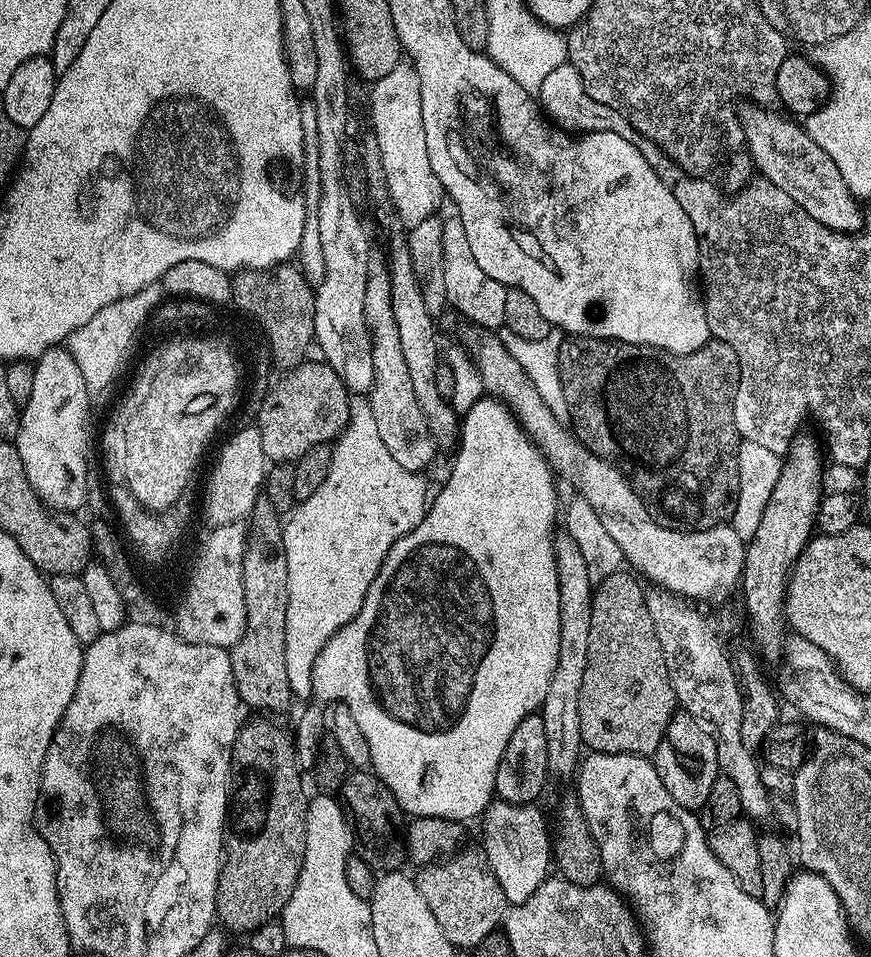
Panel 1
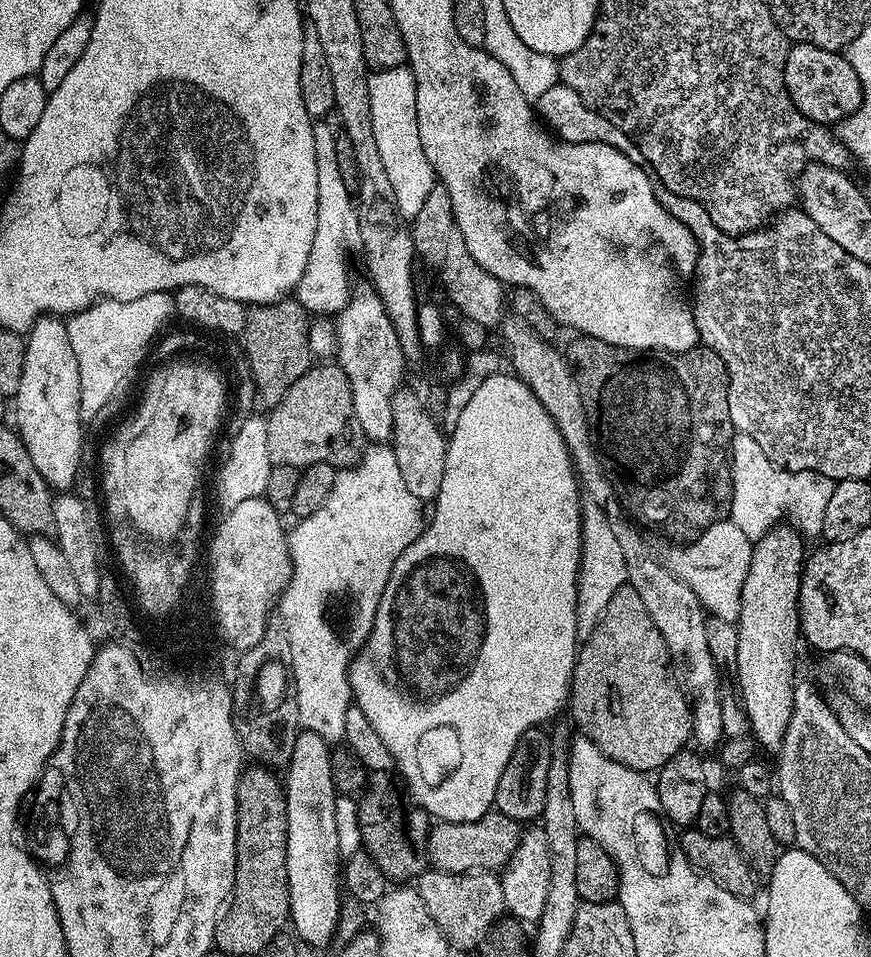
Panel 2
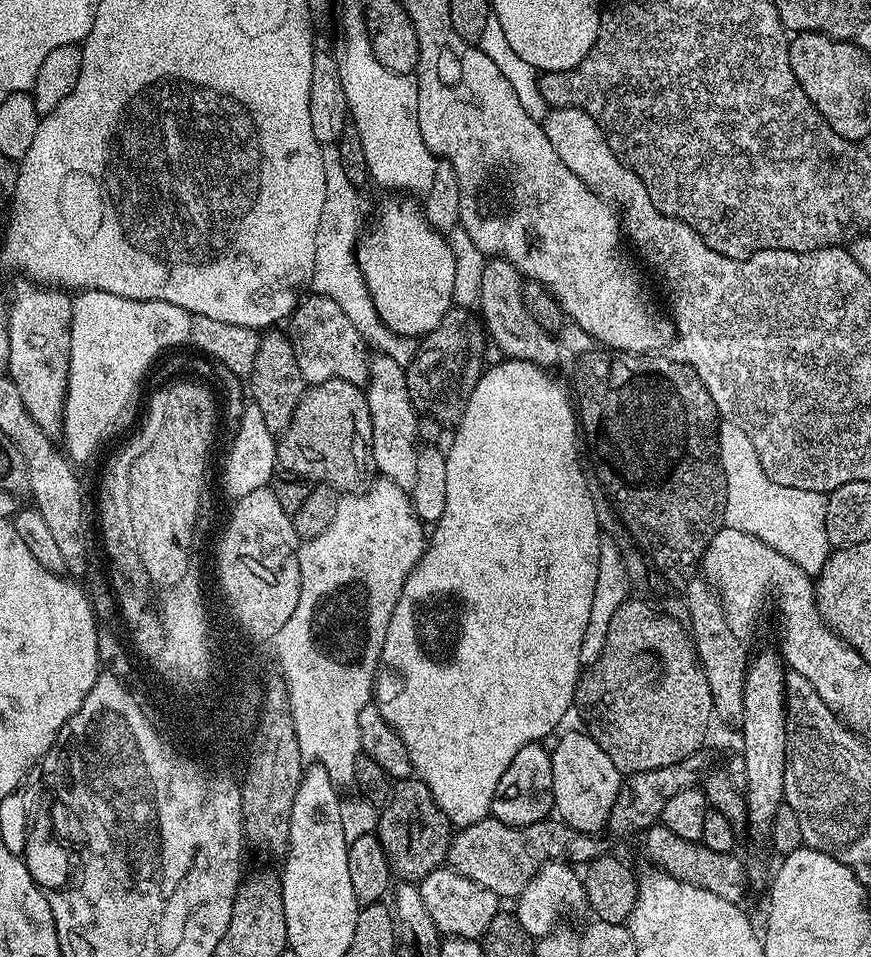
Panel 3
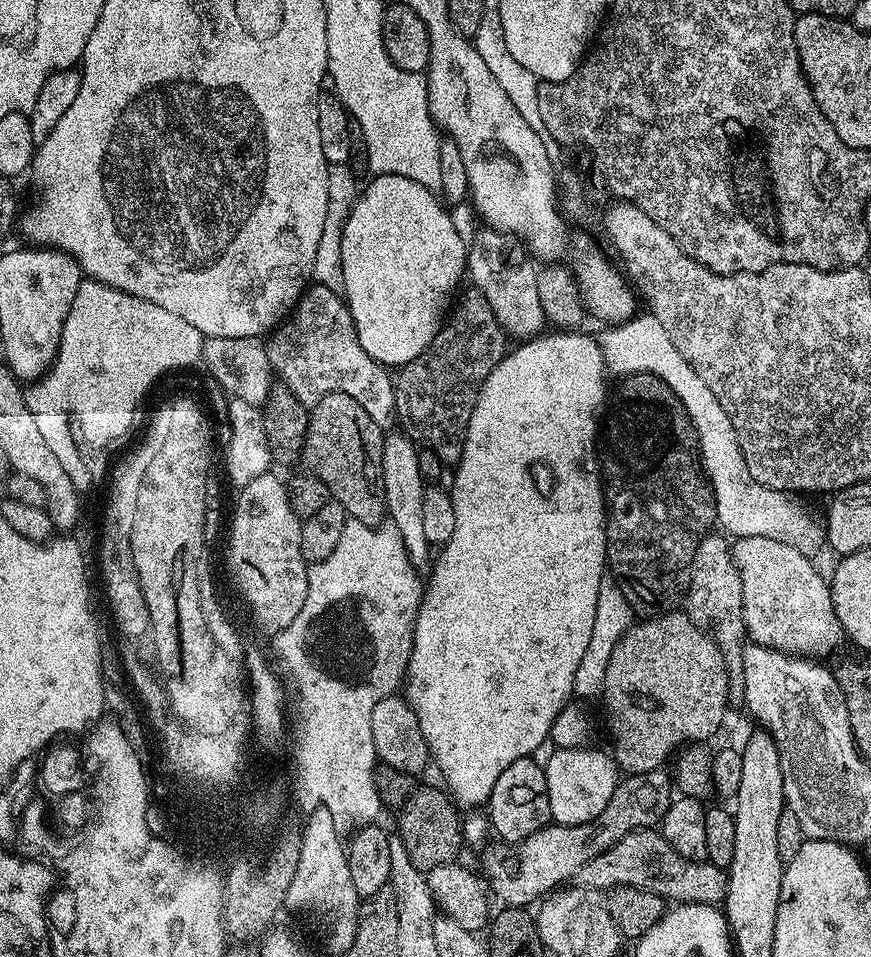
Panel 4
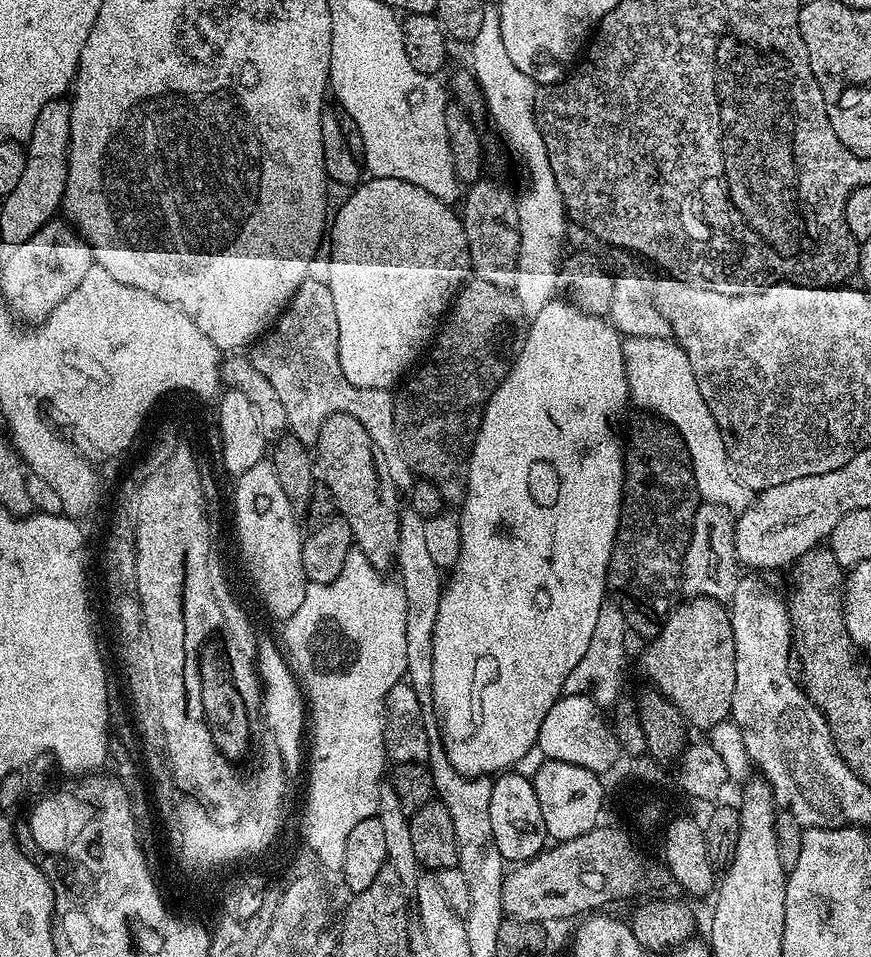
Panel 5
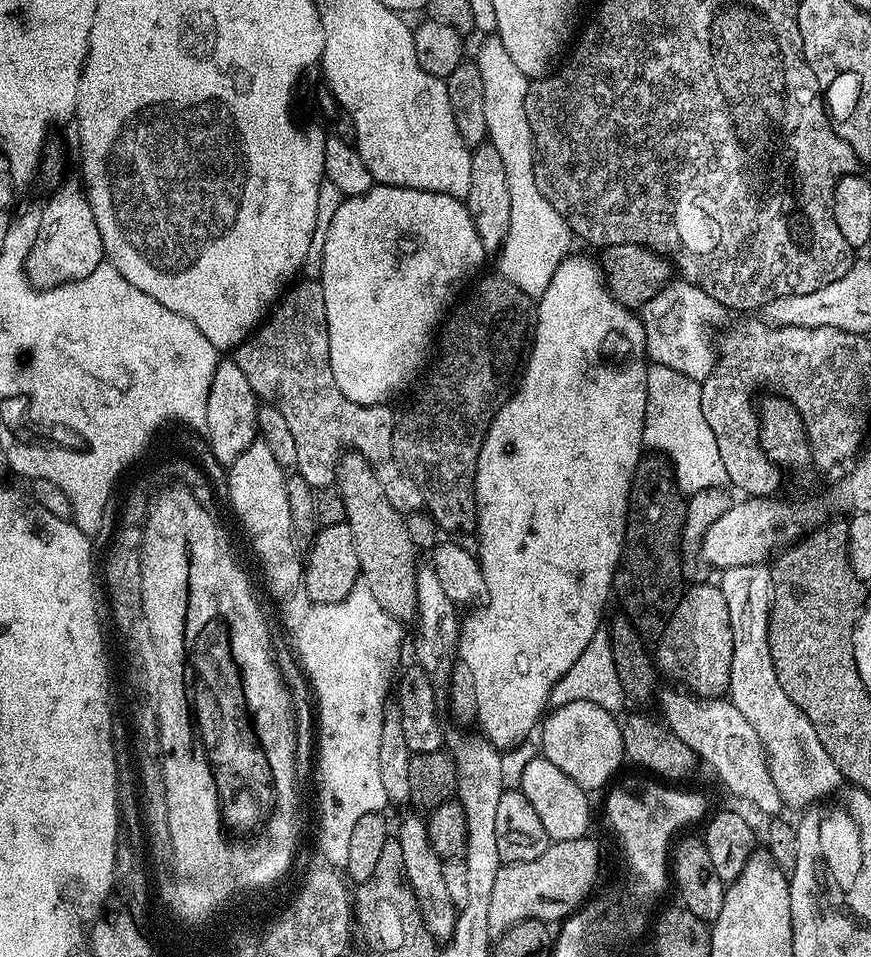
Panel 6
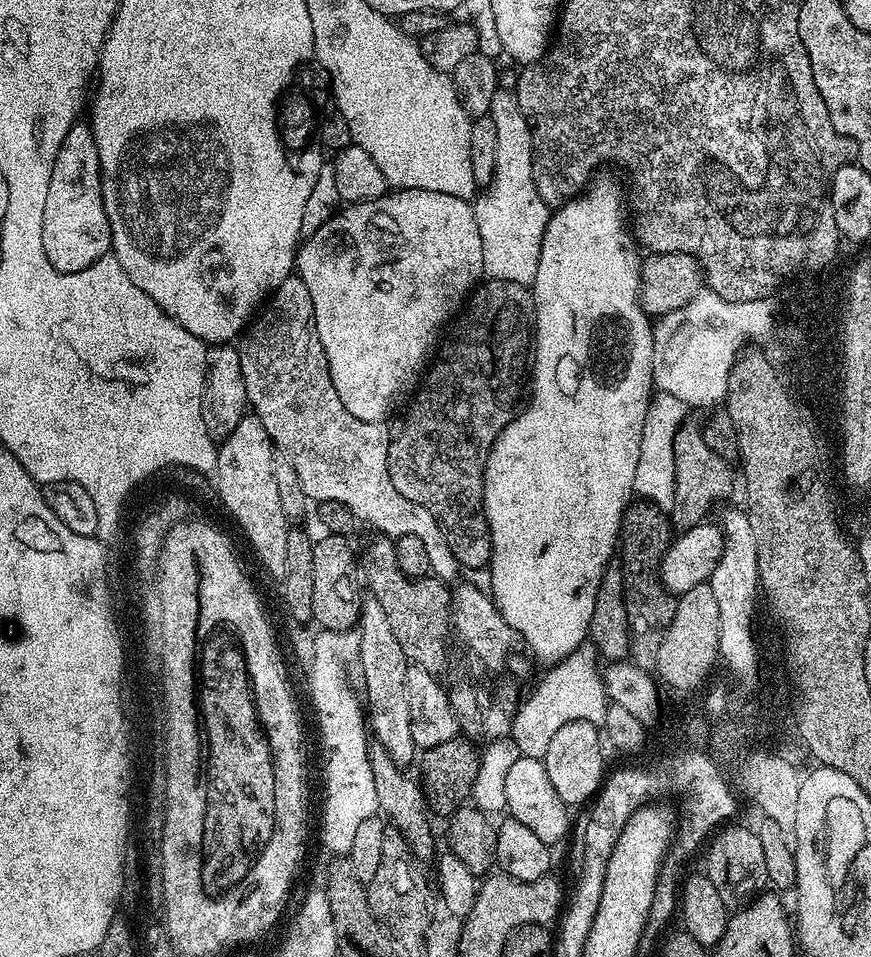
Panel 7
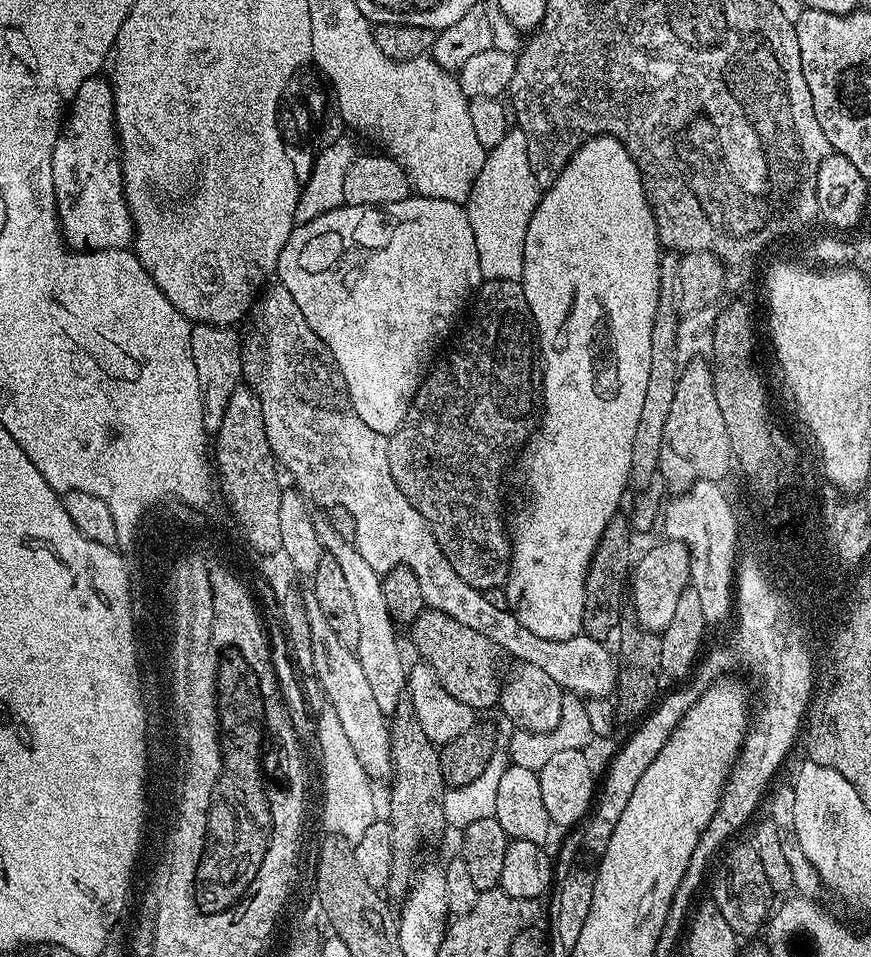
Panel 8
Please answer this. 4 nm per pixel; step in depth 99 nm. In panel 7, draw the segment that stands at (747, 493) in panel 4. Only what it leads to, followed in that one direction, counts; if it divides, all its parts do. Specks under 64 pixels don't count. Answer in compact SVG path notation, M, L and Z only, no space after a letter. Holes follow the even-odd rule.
M657 391L646 410L646 422L642 426L642 446L638 454L638 470L634 470L633 493L641 501L653 504L655 508L668 510L672 507L674 491L674 473L672 470L672 439L677 428L686 423L686 414L690 409L674 394Z

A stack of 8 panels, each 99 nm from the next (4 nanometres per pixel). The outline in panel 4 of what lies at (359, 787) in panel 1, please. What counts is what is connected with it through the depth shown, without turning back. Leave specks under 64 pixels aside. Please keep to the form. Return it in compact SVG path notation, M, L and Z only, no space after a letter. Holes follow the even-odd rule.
M416 786L398 812L400 815L398 835L406 846L411 862L418 871L425 874L434 866L453 863L459 857L456 855L459 854L460 848L465 847L461 813L456 813L458 808L451 795L443 787L440 788Z

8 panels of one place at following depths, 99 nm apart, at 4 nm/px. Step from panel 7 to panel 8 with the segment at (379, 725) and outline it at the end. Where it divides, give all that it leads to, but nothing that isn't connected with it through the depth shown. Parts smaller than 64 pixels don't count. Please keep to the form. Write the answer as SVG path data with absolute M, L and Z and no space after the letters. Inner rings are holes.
M320 518L315 521L316 533L320 539L320 544L327 555L333 556L338 562L338 567L342 570L342 575L346 577L346 586L350 590L350 599L354 602L354 607L358 617L358 646L354 649L356 657L359 659L362 670L369 681L370 690L377 701L378 708L390 716L397 704L404 698L407 689L407 665L404 664L398 638L396 636L395 623L387 610L386 597L383 594L383 579L381 573L375 572L358 554L355 543L350 540L338 538L334 534L334 526L328 524L327 519Z

